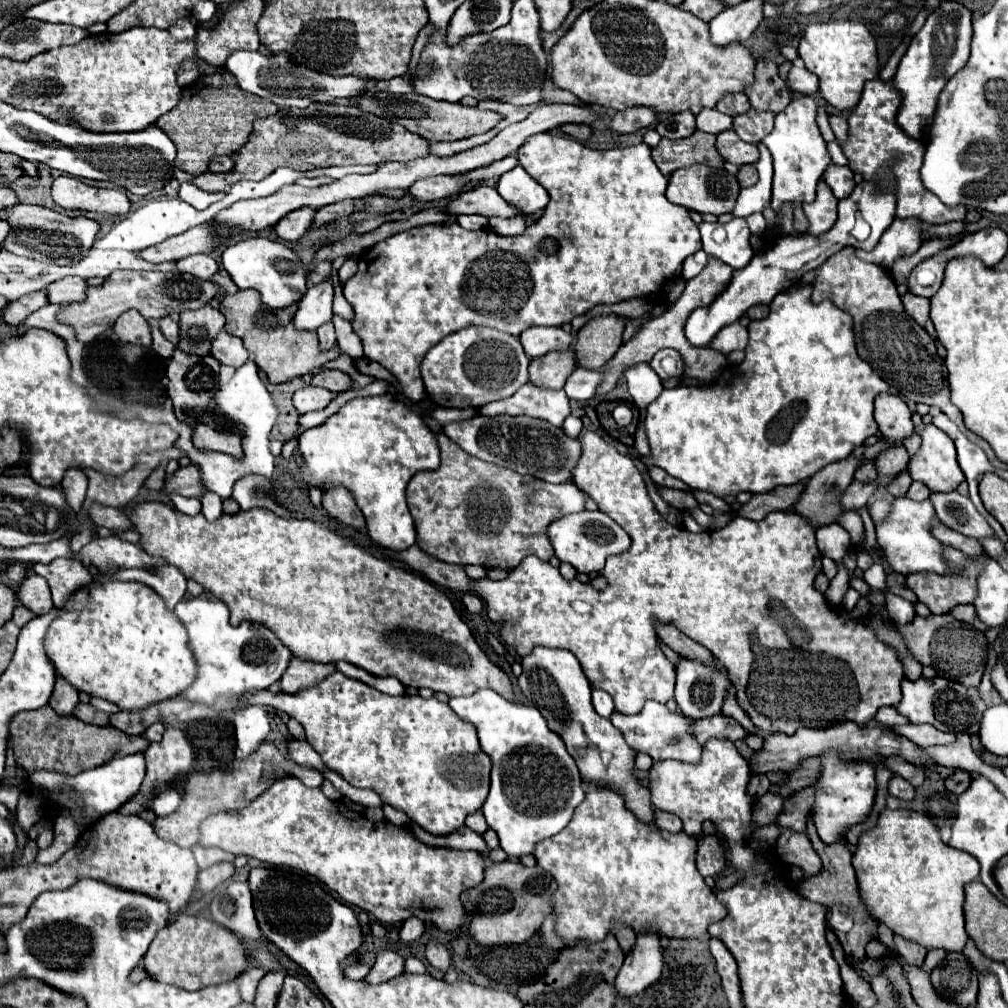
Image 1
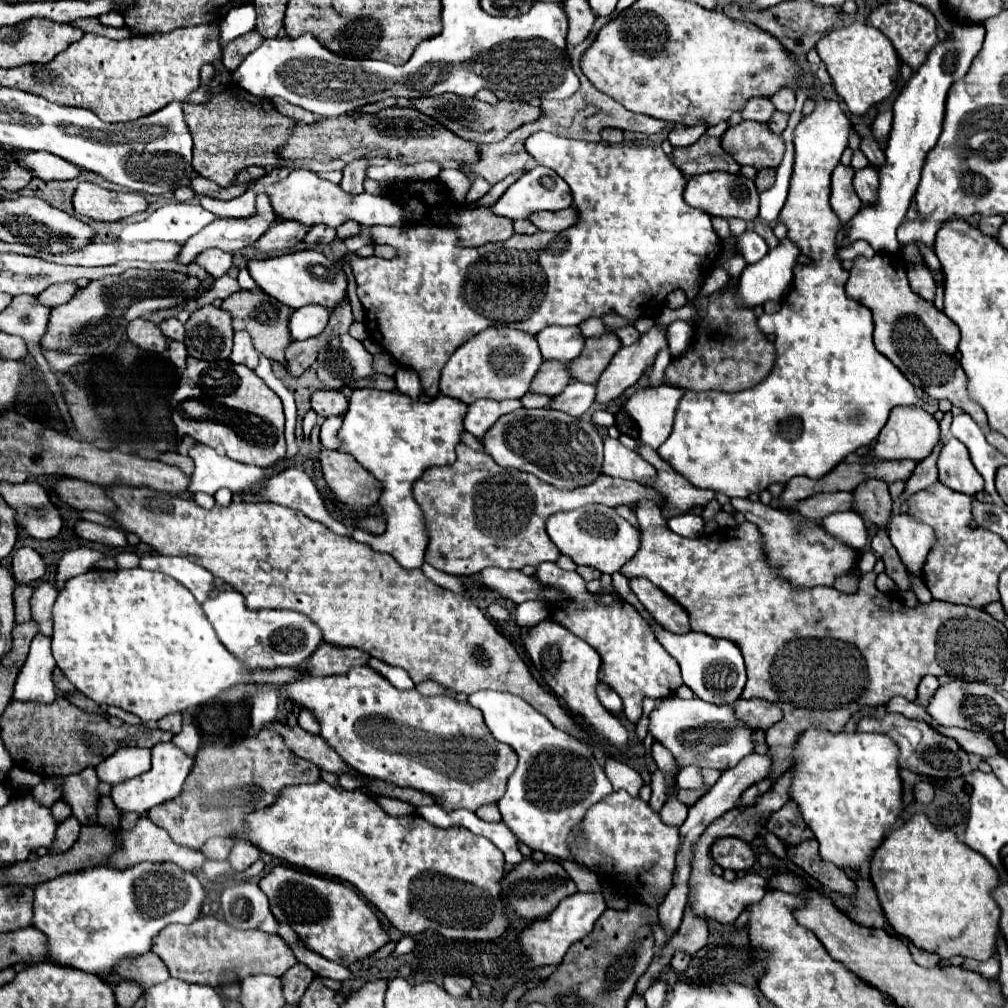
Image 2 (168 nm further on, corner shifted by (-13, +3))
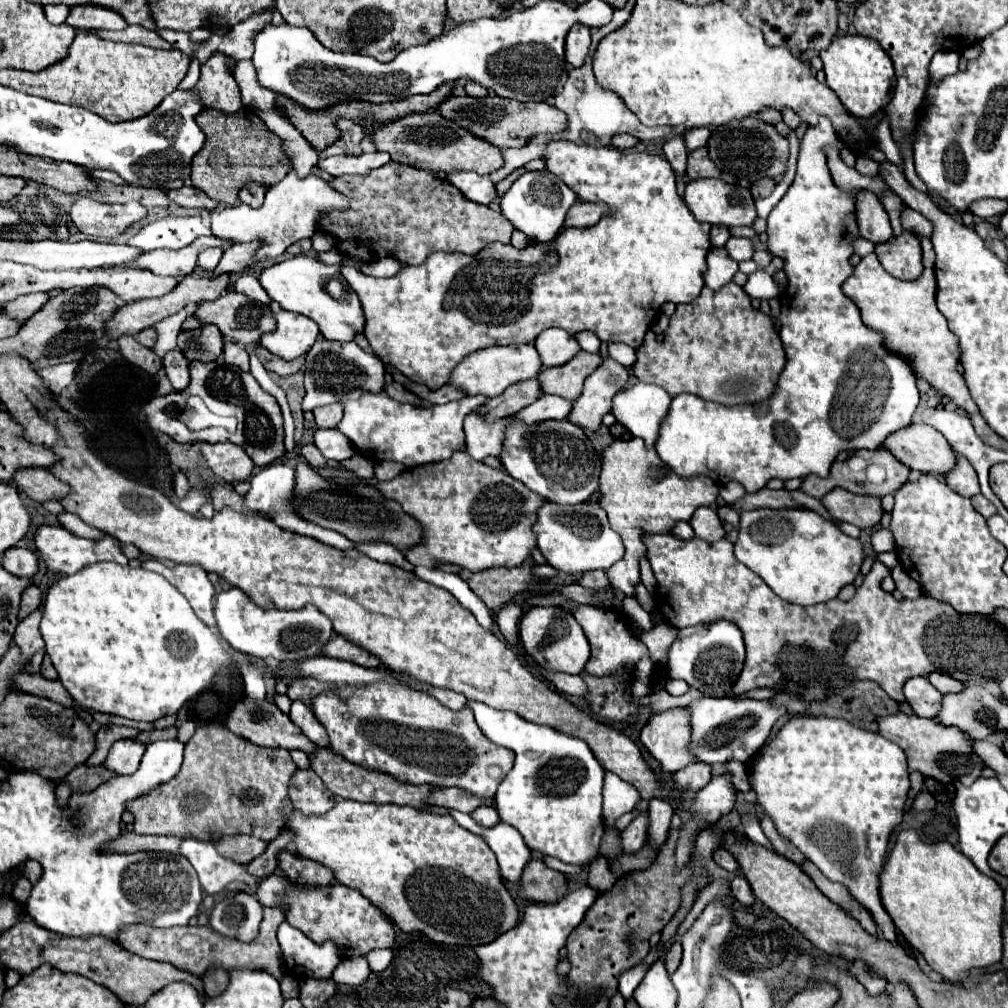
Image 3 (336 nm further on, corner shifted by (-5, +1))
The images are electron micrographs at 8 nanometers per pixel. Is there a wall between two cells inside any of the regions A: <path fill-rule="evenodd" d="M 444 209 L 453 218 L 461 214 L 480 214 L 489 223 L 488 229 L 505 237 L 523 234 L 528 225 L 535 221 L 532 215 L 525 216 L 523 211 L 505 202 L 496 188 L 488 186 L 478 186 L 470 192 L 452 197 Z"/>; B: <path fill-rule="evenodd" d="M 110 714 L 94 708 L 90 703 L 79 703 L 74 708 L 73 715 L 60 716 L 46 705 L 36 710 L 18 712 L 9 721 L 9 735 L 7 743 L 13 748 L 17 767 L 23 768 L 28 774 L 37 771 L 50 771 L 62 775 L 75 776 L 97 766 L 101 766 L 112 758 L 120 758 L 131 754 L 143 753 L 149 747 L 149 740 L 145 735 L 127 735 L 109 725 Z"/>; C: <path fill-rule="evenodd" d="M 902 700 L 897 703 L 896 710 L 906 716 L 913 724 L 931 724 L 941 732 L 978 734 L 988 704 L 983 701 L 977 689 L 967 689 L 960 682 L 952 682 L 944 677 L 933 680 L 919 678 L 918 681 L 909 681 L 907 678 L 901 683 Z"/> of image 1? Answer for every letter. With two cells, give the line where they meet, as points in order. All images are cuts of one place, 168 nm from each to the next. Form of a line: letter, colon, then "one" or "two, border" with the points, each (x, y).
A: two, border (486, 220), (491, 216), (522, 216), (528, 224)
B: two, border (71, 715), (75, 715), (80, 720), (94, 725), (108, 725)
C: one

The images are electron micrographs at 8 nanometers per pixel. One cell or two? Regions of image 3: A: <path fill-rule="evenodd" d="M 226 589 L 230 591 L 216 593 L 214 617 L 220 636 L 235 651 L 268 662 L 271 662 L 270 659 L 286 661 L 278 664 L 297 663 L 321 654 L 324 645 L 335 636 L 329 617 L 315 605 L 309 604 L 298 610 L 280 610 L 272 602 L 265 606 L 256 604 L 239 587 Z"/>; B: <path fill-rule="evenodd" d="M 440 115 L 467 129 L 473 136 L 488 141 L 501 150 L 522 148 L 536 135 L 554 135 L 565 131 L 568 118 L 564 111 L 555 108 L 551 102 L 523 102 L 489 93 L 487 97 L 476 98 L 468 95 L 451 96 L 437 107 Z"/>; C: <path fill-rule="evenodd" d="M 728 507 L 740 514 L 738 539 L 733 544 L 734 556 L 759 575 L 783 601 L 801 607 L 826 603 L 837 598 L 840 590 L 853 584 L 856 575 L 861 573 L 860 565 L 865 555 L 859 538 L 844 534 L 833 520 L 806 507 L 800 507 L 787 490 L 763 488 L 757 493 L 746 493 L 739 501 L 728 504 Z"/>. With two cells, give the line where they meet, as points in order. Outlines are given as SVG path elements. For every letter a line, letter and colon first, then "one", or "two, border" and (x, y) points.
A: one
B: one
C: two, border (799, 507), (775, 509), (759, 507), (739, 513)

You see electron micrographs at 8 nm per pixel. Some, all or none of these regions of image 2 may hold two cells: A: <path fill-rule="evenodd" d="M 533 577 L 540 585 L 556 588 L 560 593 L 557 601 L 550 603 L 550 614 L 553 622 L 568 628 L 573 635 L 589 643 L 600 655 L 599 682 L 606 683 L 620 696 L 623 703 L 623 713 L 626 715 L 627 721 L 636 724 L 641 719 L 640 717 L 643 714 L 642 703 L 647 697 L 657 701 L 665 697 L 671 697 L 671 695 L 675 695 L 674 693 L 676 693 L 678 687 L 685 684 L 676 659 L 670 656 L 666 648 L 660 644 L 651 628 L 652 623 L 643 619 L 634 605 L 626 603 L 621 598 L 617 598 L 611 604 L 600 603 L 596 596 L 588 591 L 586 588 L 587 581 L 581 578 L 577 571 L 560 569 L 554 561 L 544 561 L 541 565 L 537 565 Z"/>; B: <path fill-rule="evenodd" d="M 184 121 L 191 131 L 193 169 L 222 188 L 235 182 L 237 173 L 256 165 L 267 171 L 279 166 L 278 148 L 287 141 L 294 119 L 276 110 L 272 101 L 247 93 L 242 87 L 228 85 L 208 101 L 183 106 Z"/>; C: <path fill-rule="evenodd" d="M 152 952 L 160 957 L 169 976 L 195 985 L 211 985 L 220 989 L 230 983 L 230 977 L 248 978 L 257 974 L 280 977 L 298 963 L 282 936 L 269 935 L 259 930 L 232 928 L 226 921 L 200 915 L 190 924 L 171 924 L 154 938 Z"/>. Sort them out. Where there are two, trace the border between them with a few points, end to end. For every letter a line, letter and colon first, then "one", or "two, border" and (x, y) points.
A: one
B: one
C: one

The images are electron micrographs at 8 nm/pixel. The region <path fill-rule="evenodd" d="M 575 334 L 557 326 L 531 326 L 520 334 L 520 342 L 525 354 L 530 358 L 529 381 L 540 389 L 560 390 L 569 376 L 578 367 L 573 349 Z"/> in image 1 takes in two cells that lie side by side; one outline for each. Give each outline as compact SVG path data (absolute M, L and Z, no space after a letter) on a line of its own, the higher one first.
M531 326L520 334L520 342L530 359L548 352L564 352L572 347L575 334L557 326Z
M572 348L564 352L548 352L530 359L529 381L540 389L560 390L577 367Z

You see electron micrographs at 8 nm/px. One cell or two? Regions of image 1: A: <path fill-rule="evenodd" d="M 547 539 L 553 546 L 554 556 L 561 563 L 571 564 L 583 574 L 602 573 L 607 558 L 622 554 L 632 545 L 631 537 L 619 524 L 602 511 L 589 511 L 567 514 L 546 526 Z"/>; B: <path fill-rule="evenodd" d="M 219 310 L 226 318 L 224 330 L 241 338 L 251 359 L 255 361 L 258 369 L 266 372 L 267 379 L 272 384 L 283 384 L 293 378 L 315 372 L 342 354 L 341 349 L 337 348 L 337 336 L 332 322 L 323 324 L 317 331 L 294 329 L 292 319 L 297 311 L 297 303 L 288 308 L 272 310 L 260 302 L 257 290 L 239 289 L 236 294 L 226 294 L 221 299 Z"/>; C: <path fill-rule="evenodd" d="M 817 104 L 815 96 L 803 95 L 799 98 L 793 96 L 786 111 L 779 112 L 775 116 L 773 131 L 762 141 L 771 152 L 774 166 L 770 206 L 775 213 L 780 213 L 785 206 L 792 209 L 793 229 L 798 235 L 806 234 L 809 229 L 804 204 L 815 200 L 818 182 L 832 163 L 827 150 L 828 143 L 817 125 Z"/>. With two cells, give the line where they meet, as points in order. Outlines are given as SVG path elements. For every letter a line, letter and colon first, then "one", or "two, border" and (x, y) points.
A: one
B: two, border (316, 331), (318, 346), (322, 350), (326, 351), (336, 348)
C: one

